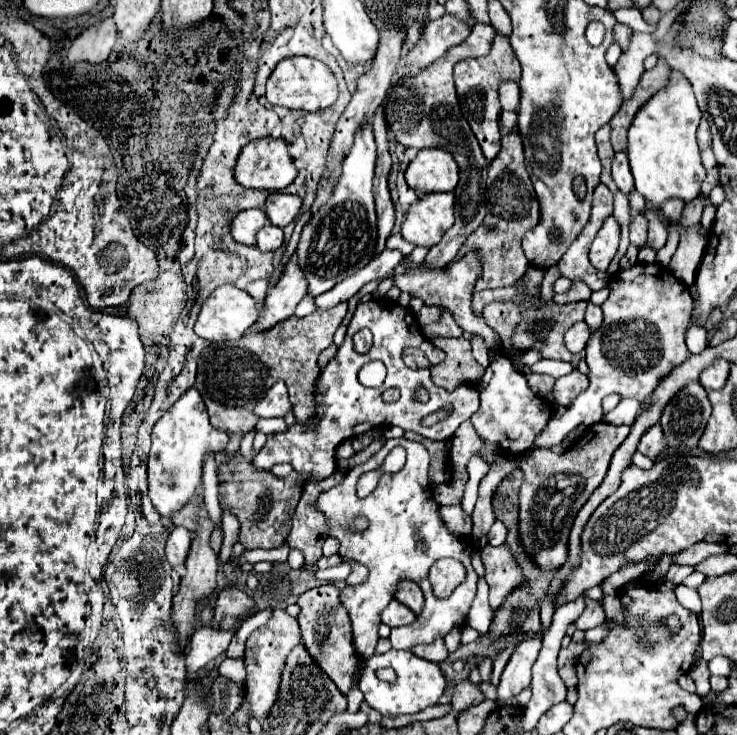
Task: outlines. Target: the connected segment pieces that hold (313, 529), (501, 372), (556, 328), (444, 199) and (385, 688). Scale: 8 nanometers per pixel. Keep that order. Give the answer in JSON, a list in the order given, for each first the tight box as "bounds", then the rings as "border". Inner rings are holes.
[{"bounds":[288,470,344,562],"border":[[[336,470],[332,476],[316,482],[306,482],[298,508],[292,516],[292,530],[288,536],[290,548],[298,548],[304,552],[306,562],[318,562],[322,558],[322,544],[328,538],[328,516],[318,510],[318,496],[344,480],[344,472]]]},{"bounds":[470,356,550,454],"border":[[[506,356],[494,360],[490,368],[494,372],[492,380],[480,392],[480,408],[470,420],[478,434],[488,442],[498,444],[498,448],[502,448],[504,454],[524,454],[532,446],[534,436],[550,420],[550,406],[546,400],[538,398],[532,392],[532,388],[526,382],[526,376],[516,372]]]},{"bounds":[512,302,588,362],"border":[[[576,302],[576,304],[566,304],[566,306],[558,306],[558,304],[538,304],[534,308],[522,308],[522,320],[516,326],[516,334],[512,338],[514,348],[518,350],[530,350],[536,348],[542,352],[542,358],[556,358],[556,360],[566,360],[570,362],[572,352],[568,352],[568,348],[564,346],[564,334],[566,330],[580,322],[584,318],[588,302]]]},{"bounds":[402,192,454,248],"border":[[[432,192],[414,202],[402,224],[402,236],[424,248],[432,248],[440,242],[444,232],[454,224],[454,194]]]},{"bounds":[360,650,444,716],"border":[[[388,650],[386,654],[374,654],[366,660],[362,678],[360,678],[360,690],[364,694],[364,700],[378,710],[384,716],[398,716],[398,714],[416,714],[432,704],[436,704],[444,690],[444,676],[440,672],[440,666],[436,662],[418,658],[416,654],[408,650]],[[378,668],[392,668],[398,678],[396,682],[384,682],[376,676]]]}]

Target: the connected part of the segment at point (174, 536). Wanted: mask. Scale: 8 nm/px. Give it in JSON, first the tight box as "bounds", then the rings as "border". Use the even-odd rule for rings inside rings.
{"bounds":[166,526,192,568],"border":[[[176,526],[170,532],[168,542],[166,542],[166,558],[174,568],[184,566],[184,560],[188,558],[190,544],[192,544],[192,532],[190,530],[186,530],[182,526]]]}

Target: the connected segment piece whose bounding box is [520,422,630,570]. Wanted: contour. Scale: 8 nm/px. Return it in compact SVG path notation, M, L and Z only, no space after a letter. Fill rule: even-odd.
M596 422L588 434L584 434L562 454L554 454L552 450L532 450L522 456L520 468L524 472L524 482L520 488L520 536L538 568L556 570L564 564L572 520L604 480L614 450L626 440L628 434L630 426Z

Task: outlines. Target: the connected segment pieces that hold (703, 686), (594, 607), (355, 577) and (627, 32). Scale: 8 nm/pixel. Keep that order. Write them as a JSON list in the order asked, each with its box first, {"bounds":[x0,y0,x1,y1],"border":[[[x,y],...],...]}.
[{"bounds":[688,658,710,697],"border":[[[698,658],[694,663],[694,666],[690,668],[688,675],[693,679],[696,685],[696,694],[699,697],[704,697],[709,693],[710,690],[710,672],[708,664],[701,658]]]},{"bounds":[576,598,606,630],"border":[[[586,598],[586,610],[582,612],[582,616],[576,620],[576,628],[578,630],[590,630],[600,626],[606,620],[606,614],[602,610],[602,604],[596,600]]]},{"bounds":[346,562,368,586],"border":[[[350,562],[352,564],[352,574],[346,578],[346,584],[348,586],[356,586],[356,584],[362,584],[362,582],[366,582],[368,580],[368,570],[362,566],[362,564],[358,564],[358,562]]]},{"bounds":[614,24,632,50],"border":[[[616,24],[614,40],[622,46],[622,50],[626,50],[630,46],[630,38],[632,38],[632,28],[628,28],[626,24]]]}]

